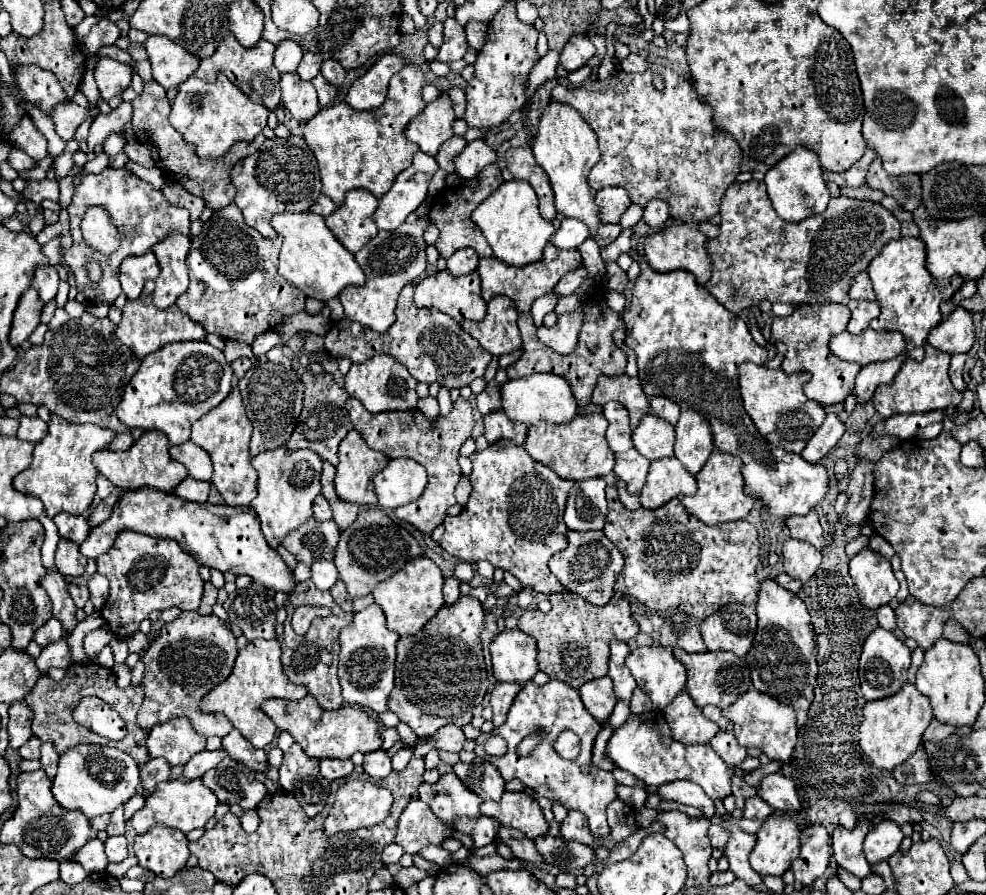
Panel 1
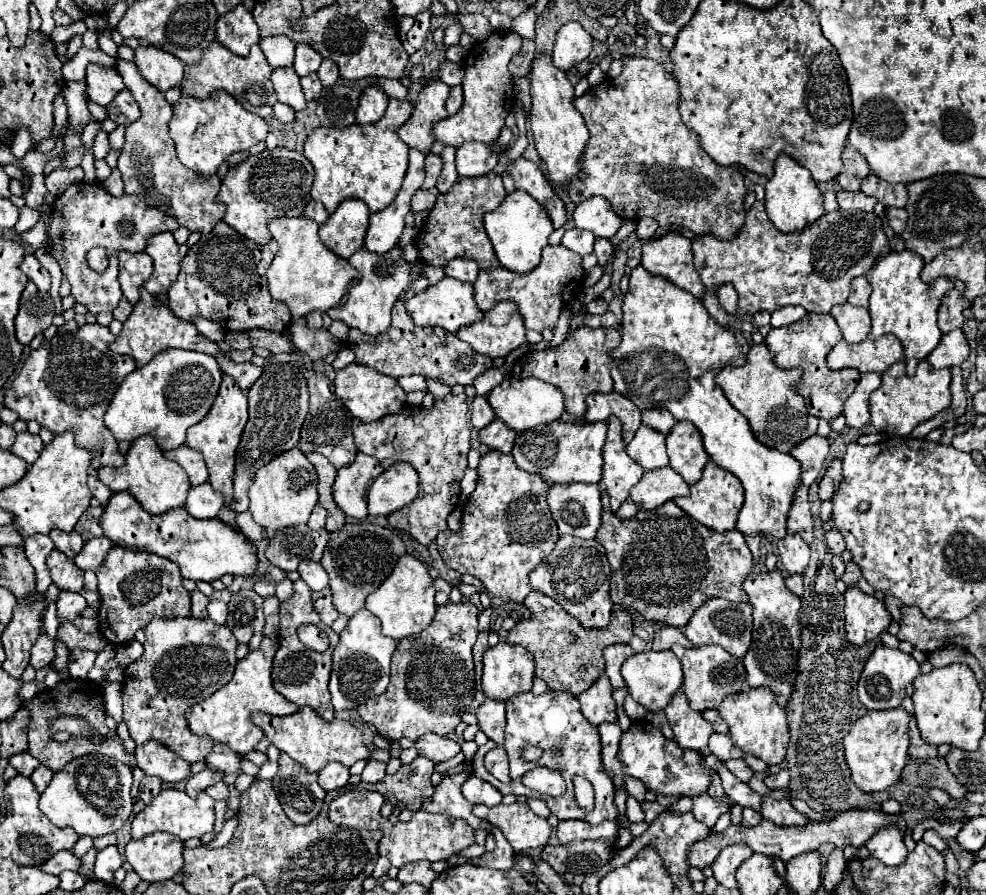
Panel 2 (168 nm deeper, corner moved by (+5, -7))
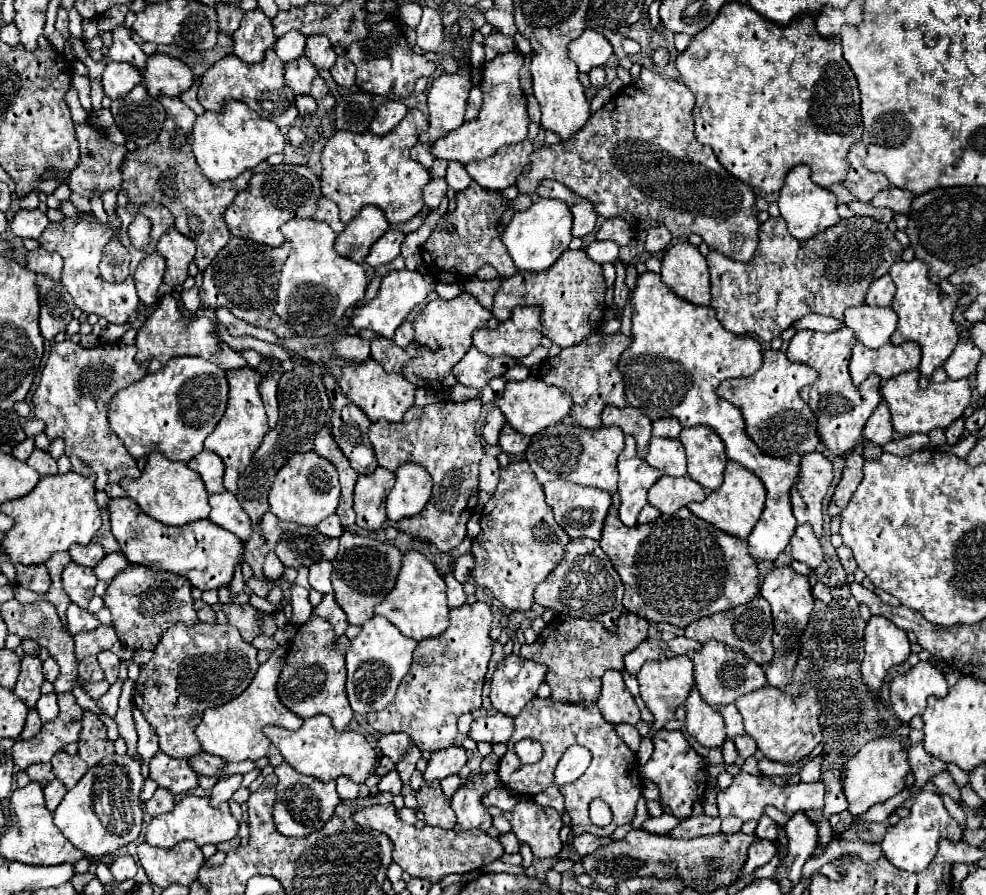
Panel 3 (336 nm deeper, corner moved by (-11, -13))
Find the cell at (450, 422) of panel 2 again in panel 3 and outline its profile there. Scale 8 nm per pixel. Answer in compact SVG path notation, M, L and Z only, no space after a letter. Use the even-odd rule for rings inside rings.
M470 399L464 403L454 403L454 401L442 401L442 403L432 403L428 407L412 407L402 421L398 423L388 423L388 421L376 421L370 425L370 441L374 447L374 453L378 457L378 463L386 467L388 471L396 471L404 463L416 463L422 465L434 479L434 491L430 503L416 515L408 519L398 521L398 529L406 535L426 539L428 543L434 543L442 553L454 551L466 535L466 521L470 519L476 503L478 503L478 461L484 455L484 445L482 437L476 433L476 423L480 417L482 401Z

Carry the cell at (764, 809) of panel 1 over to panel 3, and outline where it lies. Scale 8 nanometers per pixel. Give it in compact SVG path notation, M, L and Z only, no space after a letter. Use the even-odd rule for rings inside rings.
M762 815L760 817L760 821L758 821L758 827L756 827L756 837L760 837L760 839L768 839L768 841L776 841L776 837L778 837L778 829L776 829L776 823L770 819L770 817L766 817L766 815Z

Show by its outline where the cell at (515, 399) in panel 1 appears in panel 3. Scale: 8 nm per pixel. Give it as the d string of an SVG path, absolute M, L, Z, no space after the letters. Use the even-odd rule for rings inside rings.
M530 375L526 381L510 381L510 383L506 383L506 389L498 397L496 405L500 407L506 421L516 431L520 431L524 435L536 435L536 433L544 431L546 427L560 423L566 415L570 415L572 397L566 391L562 391L558 387L550 387L542 379Z

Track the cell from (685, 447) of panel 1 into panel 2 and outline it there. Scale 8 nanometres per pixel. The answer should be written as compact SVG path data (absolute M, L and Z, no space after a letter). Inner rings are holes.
M676 423L666 435L670 467L684 477L686 483L696 483L702 477L702 469L708 461L708 453L702 445L700 431L688 423Z

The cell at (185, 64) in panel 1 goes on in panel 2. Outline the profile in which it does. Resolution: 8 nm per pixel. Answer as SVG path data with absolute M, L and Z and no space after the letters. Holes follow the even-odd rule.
M152 45L138 47L134 51L134 63L140 75L160 91L180 87L180 81L184 77L184 63L178 57Z

